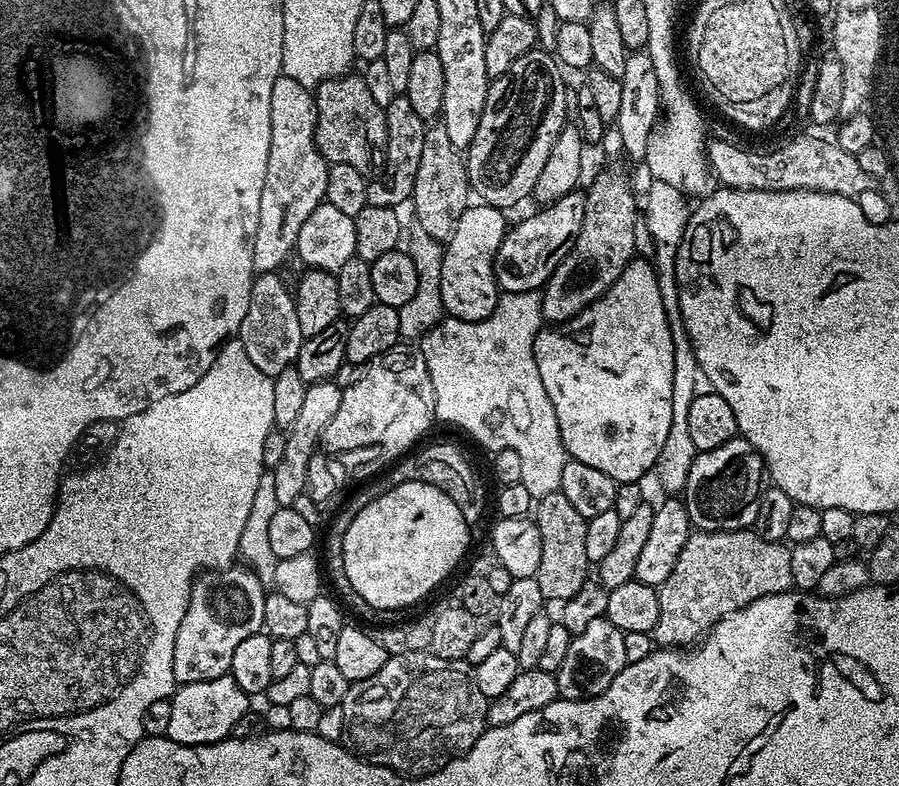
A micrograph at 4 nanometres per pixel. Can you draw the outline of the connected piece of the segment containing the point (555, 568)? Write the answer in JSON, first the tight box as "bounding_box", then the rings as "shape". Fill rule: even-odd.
{"bounding_box":[534,492,590,602],"shape":[[[551,492],[539,497],[534,504],[534,519],[538,534],[542,534],[542,562],[538,562],[535,577],[545,601],[563,602],[574,598],[582,586],[589,583],[590,565],[586,558],[587,520],[561,492]]]}

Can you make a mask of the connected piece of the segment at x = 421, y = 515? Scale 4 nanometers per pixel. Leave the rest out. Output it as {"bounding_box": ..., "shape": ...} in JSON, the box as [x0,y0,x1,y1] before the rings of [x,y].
{"bounding_box":[344,482,470,609],"shape":[[[402,482],[374,498],[374,502],[362,506],[350,522],[350,530],[344,532],[346,578],[350,578],[350,586],[354,586],[357,594],[374,609],[408,608],[423,596],[430,595],[459,566],[460,559],[469,555],[468,538],[470,525],[462,510],[458,510],[438,486],[426,486],[426,482]]]}

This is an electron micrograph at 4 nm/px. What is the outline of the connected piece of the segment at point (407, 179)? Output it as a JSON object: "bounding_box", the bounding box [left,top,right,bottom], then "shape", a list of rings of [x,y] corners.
{"bounding_box":[366,94,426,209],"shape":[[[397,94],[390,102],[390,106],[384,109],[386,118],[386,154],[384,155],[384,166],[375,178],[368,180],[366,198],[370,206],[386,206],[387,208],[399,209],[400,204],[407,205],[412,199],[414,190],[414,178],[418,175],[418,165],[422,159],[422,146],[426,142],[426,122],[418,118],[418,113],[410,107],[410,98],[403,94]]]}

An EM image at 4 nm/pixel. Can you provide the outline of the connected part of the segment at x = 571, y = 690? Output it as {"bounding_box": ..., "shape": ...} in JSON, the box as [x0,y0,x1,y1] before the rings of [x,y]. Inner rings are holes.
{"bounding_box":[554,618,627,700],"shape":[[[605,618],[590,622],[590,626],[586,626],[586,630],[573,635],[570,650],[566,654],[562,666],[554,674],[560,696],[565,700],[594,698],[598,694],[602,694],[602,690],[606,690],[606,686],[610,686],[610,682],[614,682],[614,678],[618,678],[618,674],[627,663],[624,633],[618,626],[612,625]]]}

